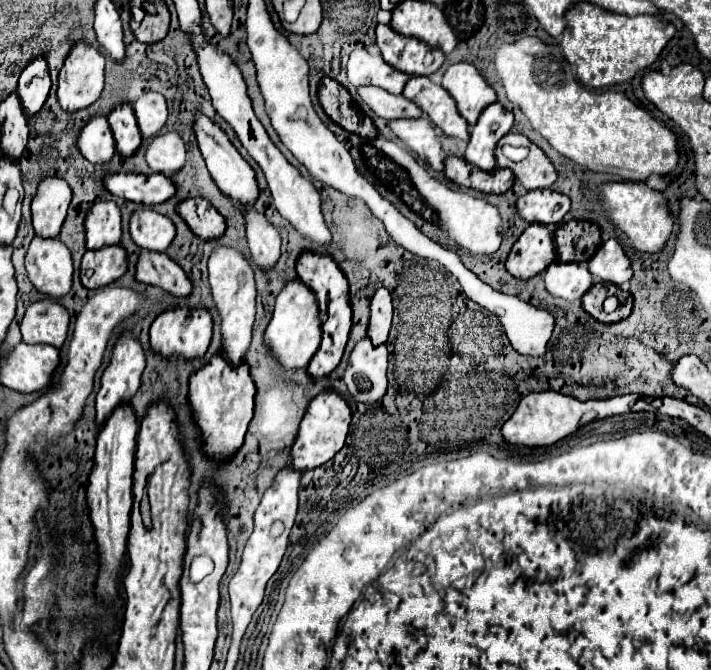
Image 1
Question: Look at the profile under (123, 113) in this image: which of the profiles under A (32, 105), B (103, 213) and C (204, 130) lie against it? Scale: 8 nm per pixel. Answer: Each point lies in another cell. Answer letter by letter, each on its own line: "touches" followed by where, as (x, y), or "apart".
A: apart
B: apart
C: apart

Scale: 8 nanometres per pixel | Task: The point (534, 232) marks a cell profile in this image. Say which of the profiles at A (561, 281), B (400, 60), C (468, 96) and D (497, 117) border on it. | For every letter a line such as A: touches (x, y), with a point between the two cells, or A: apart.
A: touches (548, 265)
B: apart
C: apart
D: apart

